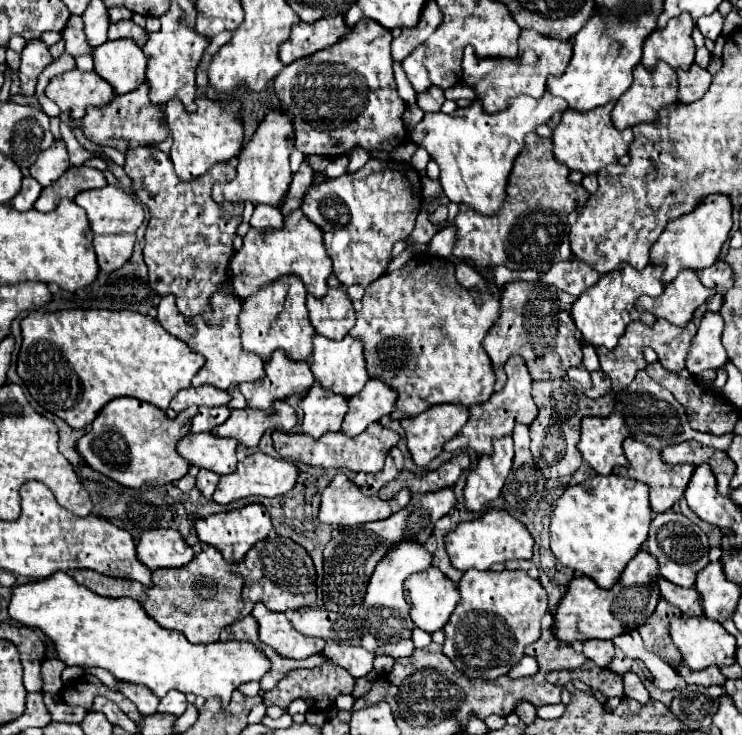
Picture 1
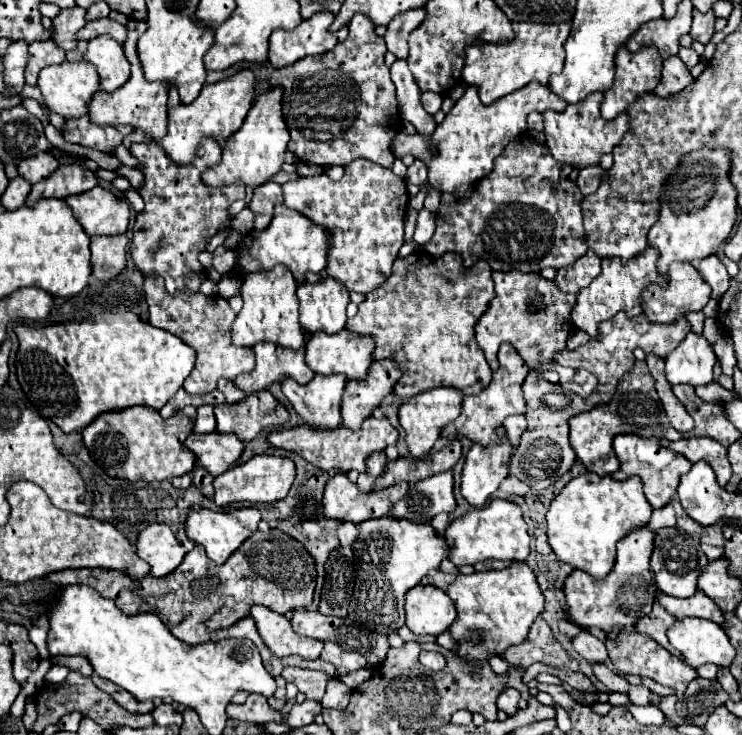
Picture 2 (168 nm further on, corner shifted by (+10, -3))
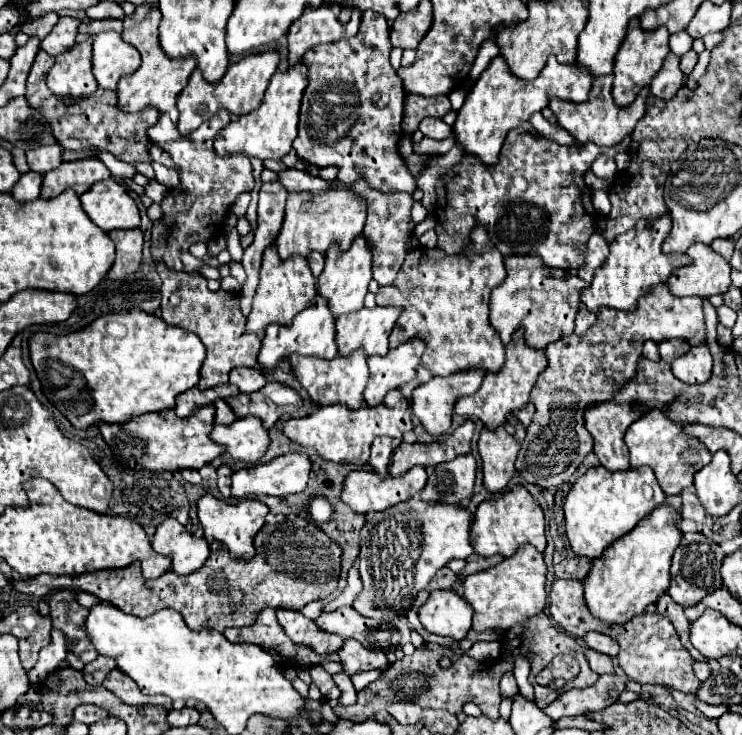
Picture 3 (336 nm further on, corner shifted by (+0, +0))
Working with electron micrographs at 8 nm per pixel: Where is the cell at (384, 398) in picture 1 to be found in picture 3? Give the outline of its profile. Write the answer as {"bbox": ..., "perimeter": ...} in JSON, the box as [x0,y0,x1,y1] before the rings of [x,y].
{"bbox":[364,339,424,409],"perimeter":[[[412,339],[390,349],[386,357],[368,357],[370,379],[364,389],[364,405],[370,409],[380,405],[388,391],[410,381],[416,375],[422,353],[424,343],[420,339]]]}

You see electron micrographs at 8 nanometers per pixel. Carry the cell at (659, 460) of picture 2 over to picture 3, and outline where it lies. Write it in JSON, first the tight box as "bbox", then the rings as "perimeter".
{"bbox":[624,409,712,497],"perimeter":[[[652,409],[648,415],[638,419],[628,429],[624,441],[630,449],[630,469],[642,467],[642,465],[652,467],[666,497],[680,495],[686,487],[690,487],[694,473],[712,459],[710,451],[698,439],[684,435],[682,427],[672,423],[660,409]]]}

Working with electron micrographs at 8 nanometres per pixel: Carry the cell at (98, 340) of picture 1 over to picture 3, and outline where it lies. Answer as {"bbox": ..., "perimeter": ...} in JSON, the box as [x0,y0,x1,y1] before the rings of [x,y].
{"bbox":[30,309,206,429],"perimeter":[[[132,309],[102,315],[90,325],[64,335],[36,331],[30,337],[30,357],[46,399],[58,407],[76,429],[86,429],[100,421],[126,423],[130,417],[142,413],[172,409],[176,397],[198,383],[198,373],[206,359],[206,347],[194,333],[166,325],[160,317],[150,313]]]}

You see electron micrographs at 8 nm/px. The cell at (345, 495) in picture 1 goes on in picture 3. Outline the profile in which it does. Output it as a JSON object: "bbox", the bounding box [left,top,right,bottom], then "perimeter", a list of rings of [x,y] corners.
{"bbox":[340,467,426,513],"perimeter":[[[412,467],[408,473],[404,473],[402,477],[386,477],[380,479],[376,473],[372,471],[352,471],[342,487],[342,495],[340,499],[356,513],[370,513],[370,511],[386,511],[392,505],[398,505],[402,501],[408,501],[412,497],[418,497],[422,487],[426,485],[426,471],[424,467]]]}

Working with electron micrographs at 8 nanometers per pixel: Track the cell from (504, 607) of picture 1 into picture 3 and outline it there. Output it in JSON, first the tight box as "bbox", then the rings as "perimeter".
{"bbox":[464,545,546,633],"perimeter":[[[524,545],[512,557],[504,559],[496,567],[490,567],[480,573],[472,573],[464,579],[464,599],[474,609],[472,629],[476,633],[498,631],[504,633],[516,623],[526,623],[530,617],[538,615],[546,607],[546,565],[542,553],[532,545]]]}

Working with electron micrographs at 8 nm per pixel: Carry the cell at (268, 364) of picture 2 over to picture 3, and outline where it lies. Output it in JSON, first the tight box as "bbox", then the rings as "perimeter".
{"bbox":[258,297,336,369],"perimeter":[[[314,297],[310,307],[300,311],[290,327],[282,325],[268,325],[266,335],[262,339],[262,347],[258,353],[258,367],[260,369],[274,369],[280,365],[280,361],[288,359],[291,354],[299,353],[305,356],[320,357],[320,359],[334,359],[336,357],[336,341],[334,341],[336,329],[332,313],[328,313],[328,305],[322,297]]]}

